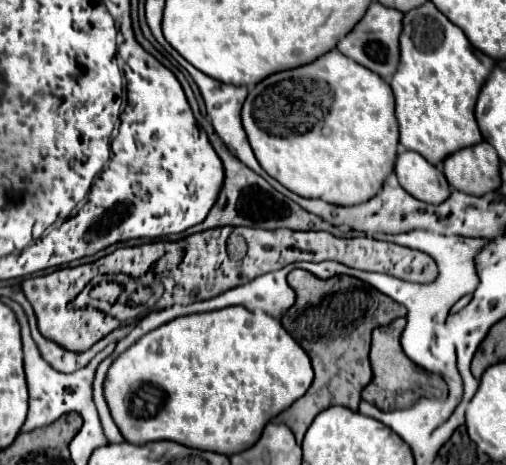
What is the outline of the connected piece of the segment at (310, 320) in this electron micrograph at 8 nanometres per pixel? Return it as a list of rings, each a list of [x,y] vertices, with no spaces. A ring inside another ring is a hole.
[[[294,269],[288,273],[288,285],[296,291],[296,303],[282,315],[280,321],[308,353],[316,377],[310,389],[294,401],[292,407],[274,417],[274,421],[288,425],[300,443],[314,417],[326,407],[344,405],[358,411],[360,393],[372,381],[368,361],[370,333],[374,327],[388,325],[396,317],[404,317],[406,309],[372,285],[348,275],[320,279],[304,269]]]

